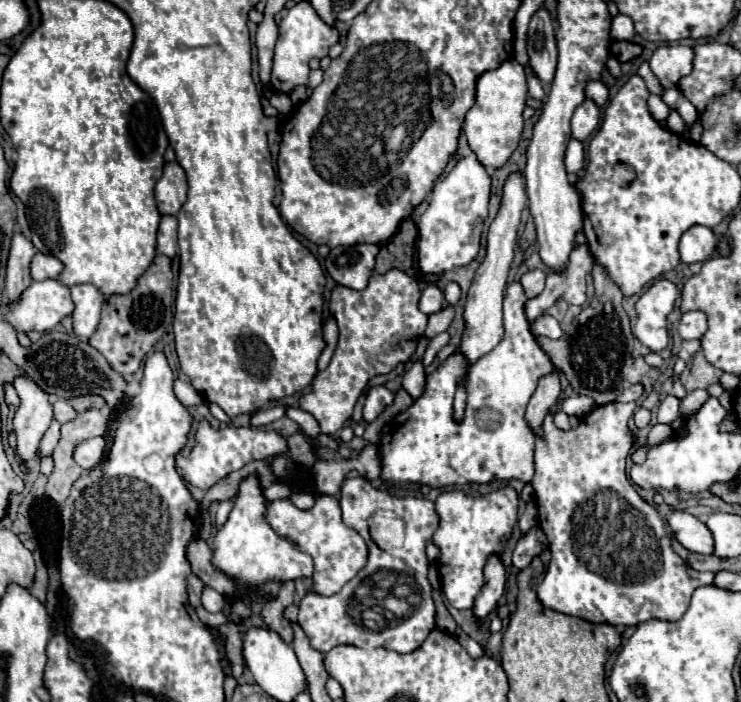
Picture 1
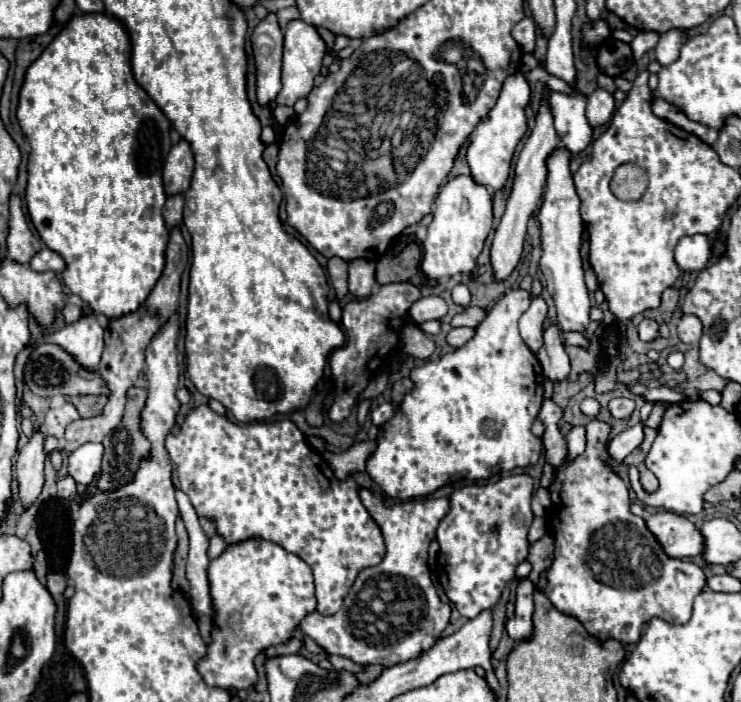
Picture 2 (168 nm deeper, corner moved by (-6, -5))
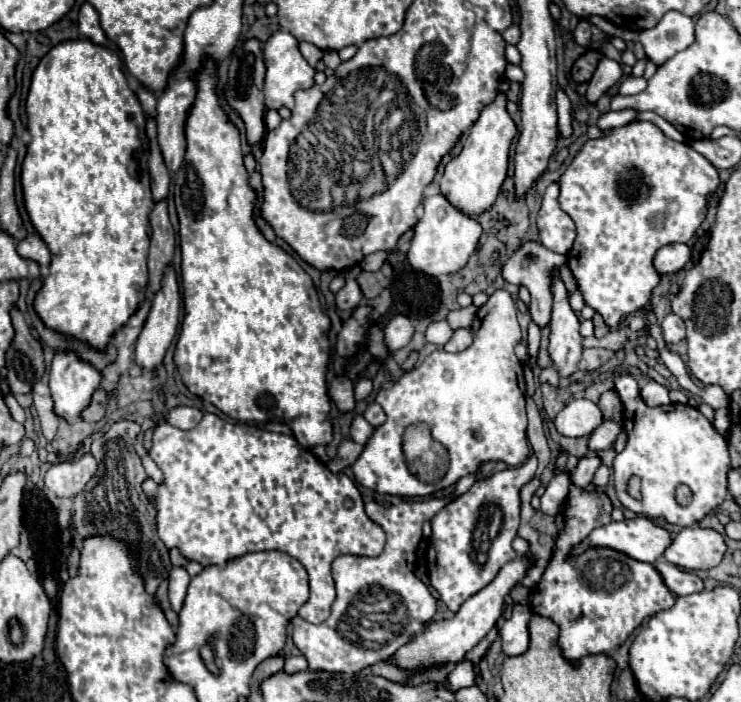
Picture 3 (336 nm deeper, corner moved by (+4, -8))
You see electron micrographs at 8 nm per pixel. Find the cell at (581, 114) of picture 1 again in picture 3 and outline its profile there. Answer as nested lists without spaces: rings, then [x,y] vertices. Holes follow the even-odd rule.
[[[602,57],[594,77],[588,83],[588,91],[586,91],[588,103],[596,103],[612,85],[616,85],[622,79],[622,75],[624,75],[622,65],[618,61]]]

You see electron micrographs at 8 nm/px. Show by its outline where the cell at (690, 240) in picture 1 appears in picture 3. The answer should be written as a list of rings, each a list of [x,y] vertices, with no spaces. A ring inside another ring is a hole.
[[[672,243],[672,245],[664,245],[658,249],[658,253],[654,257],[654,267],[660,275],[678,273],[680,269],[686,267],[686,263],[690,259],[692,259],[692,251],[688,245]]]

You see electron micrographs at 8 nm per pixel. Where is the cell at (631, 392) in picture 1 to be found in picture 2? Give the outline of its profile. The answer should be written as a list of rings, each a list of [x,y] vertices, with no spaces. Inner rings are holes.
[[[614,398],[614,400],[610,400],[608,408],[610,408],[610,414],[614,418],[628,420],[632,410],[634,410],[634,400],[630,400],[630,398]]]

